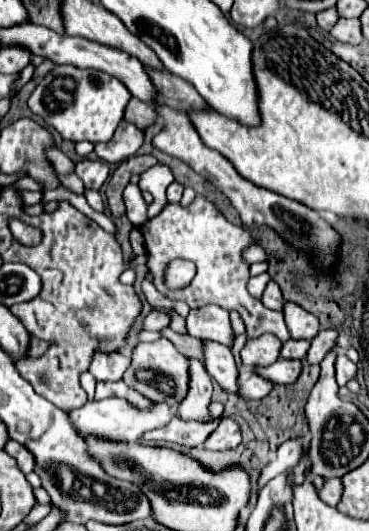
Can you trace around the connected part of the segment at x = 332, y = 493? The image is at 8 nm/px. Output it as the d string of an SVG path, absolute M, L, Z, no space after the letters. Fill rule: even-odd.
M330 478L324 482L323 487L318 491L318 495L324 503L336 507L341 500L343 490L342 478Z

